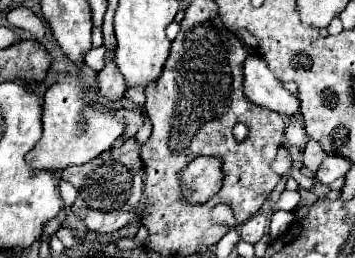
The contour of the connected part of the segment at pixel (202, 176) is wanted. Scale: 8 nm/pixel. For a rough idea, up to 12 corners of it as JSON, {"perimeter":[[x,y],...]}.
{"perimeter":[[199,156],[181,170],[183,198],[203,204],[223,186],[221,158]]}

